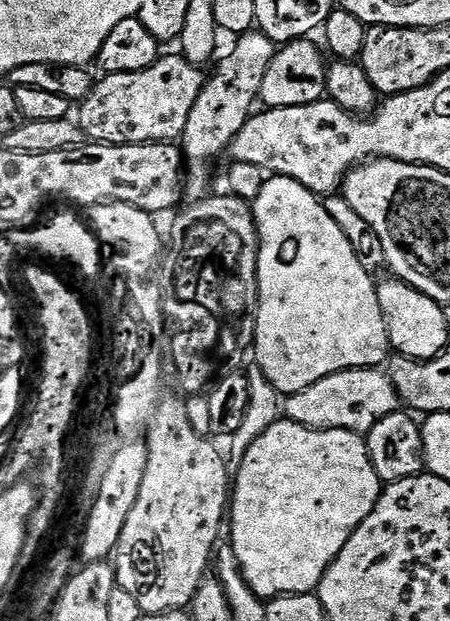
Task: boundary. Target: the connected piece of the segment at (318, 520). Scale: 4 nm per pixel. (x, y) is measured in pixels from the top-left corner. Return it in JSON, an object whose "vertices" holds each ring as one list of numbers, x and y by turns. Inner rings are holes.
{"vertices":[[280,418,269,429,260,434,255,442,251,444,250,449,243,458,239,472,231,484,231,524,233,520,233,537,231,543,235,550,235,558,239,558,239,566,243,570,243,576,247,578,247,584,255,594,266,602,274,600,277,596,294,596,295,594,307,594,308,592,316,593,318,586,321,584,323,574,339,558,339,550,347,546,351,534,375,510,375,502,379,502,381,489,383,485,379,474,375,474,375,466,369,457,369,446,366,437,359,432,343,430,342,428,308,428,299,426,299,422,291,422]]}

